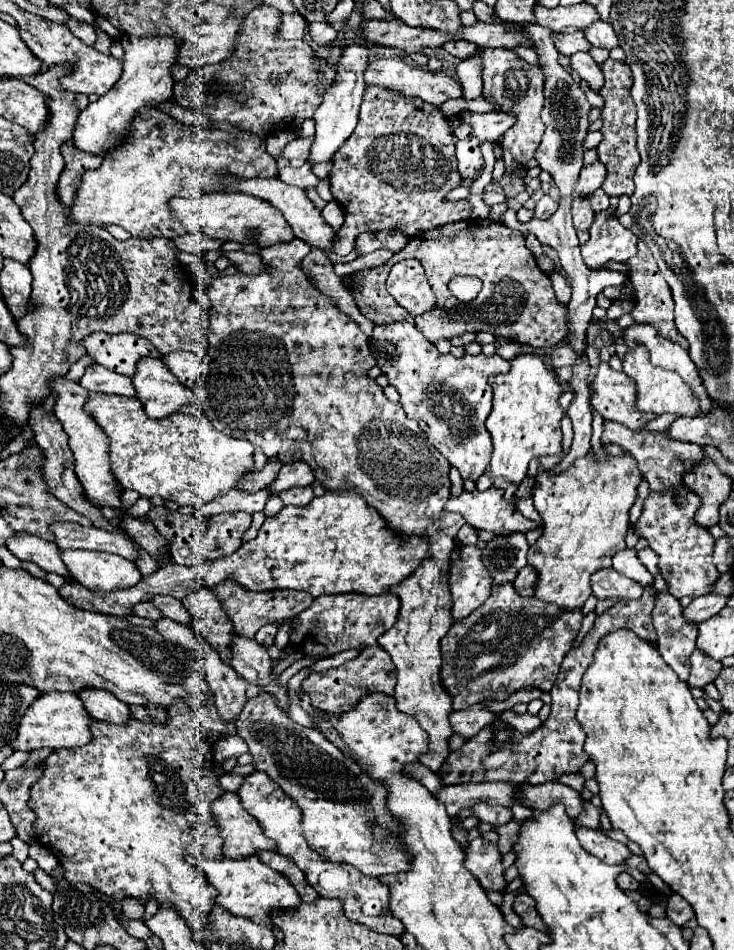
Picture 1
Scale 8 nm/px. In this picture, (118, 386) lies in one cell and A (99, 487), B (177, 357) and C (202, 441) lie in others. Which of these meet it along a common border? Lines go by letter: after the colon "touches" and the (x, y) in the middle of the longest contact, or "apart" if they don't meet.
A: touches (83, 387)
B: apart
C: touches (112, 393)

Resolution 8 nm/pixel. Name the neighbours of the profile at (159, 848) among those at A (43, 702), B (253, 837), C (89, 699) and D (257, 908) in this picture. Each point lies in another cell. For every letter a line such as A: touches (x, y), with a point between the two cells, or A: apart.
A: touches (82, 744)
B: touches (215, 825)
C: touches (109, 722)
D: touches (201, 870)

